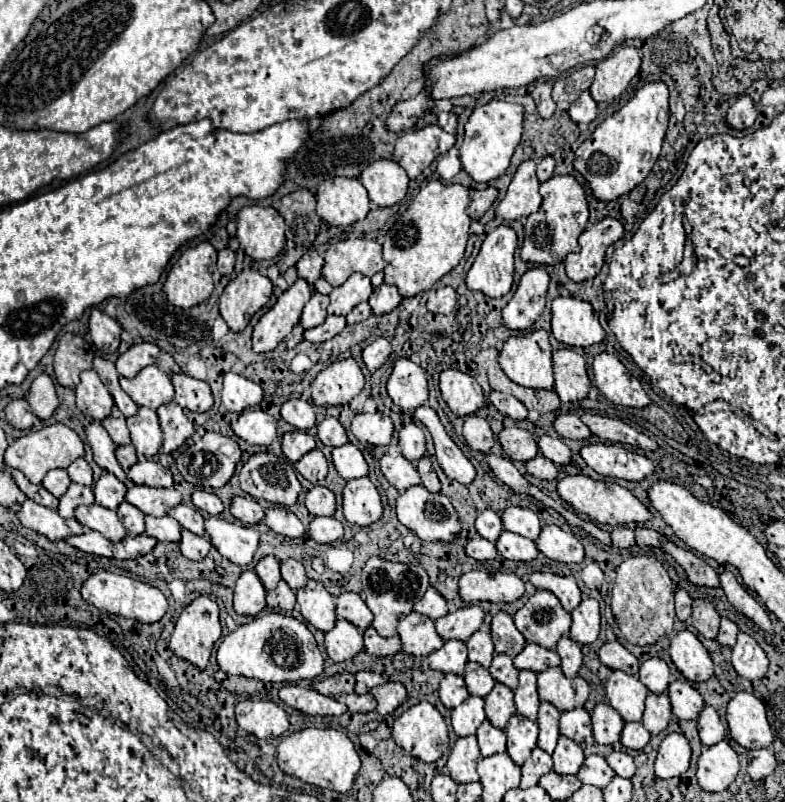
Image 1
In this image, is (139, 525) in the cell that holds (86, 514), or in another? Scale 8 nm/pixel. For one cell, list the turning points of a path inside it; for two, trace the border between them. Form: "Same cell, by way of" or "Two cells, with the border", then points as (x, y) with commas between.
Two cells, with the border (116, 510), (117, 515), (119, 516), (121, 523), (123, 524), (123, 527), (127, 530), (127, 533)

